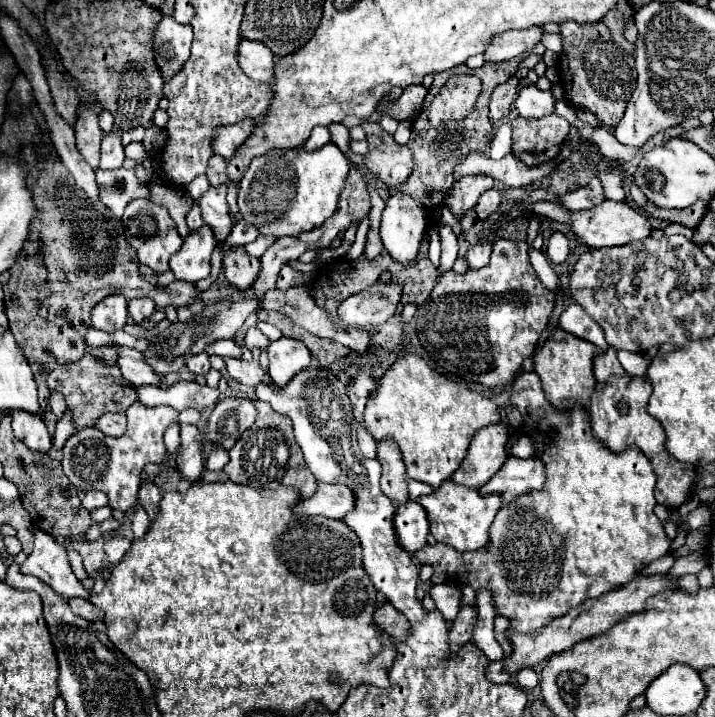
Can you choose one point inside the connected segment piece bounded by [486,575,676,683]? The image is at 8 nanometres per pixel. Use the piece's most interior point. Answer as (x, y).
(596, 616)

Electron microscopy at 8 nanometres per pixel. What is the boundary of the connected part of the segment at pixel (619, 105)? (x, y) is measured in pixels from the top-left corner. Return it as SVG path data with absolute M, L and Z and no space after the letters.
M566 21L566 23L560 23L560 35L564 35L564 39L562 39L562 53L558 57L558 71L562 75L562 85L564 85L568 103L574 107L584 107L594 111L598 119L612 129L622 119L626 103L630 101L630 95L634 93L634 87L636 87L634 57L626 55L626 51L622 51L620 45L614 43L608 27L602 21L594 25L578 25L574 21Z

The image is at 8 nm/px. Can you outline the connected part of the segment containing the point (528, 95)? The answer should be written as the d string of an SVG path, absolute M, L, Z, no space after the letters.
M528 85L518 93L516 109L520 117L538 117L554 113L554 103L552 91L540 91L536 85Z

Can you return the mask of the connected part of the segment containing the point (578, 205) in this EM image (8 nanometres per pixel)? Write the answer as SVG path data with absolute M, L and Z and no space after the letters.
M598 178L588 185L569 191L559 198L563 205L571 211L586 210L601 203L605 199L604 189Z

